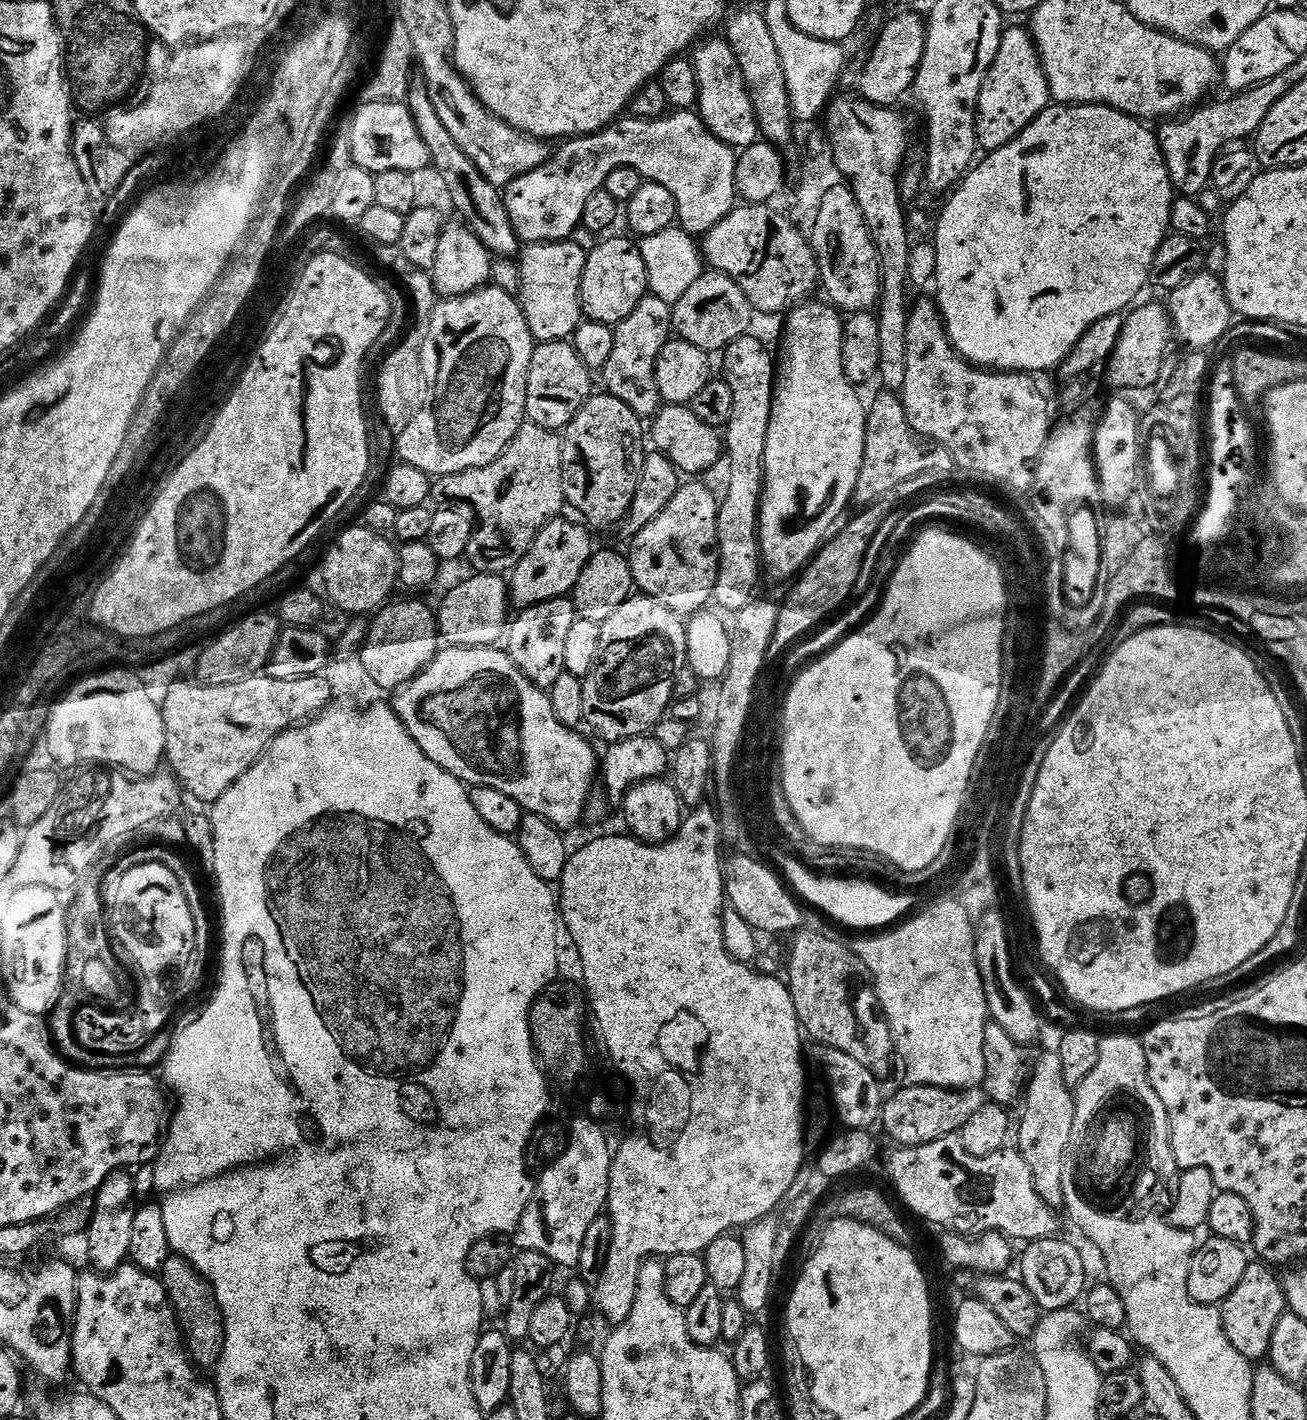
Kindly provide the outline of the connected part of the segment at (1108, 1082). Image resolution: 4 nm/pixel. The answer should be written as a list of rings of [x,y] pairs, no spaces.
[[[1117,1034],[1115,1036],[1104,1036],[1099,1044],[1098,1063],[1092,1072],[1075,1091],[1075,1114],[1073,1133],[1071,1135],[1072,1148],[1078,1150],[1087,1141],[1089,1126],[1094,1118],[1118,1092],[1128,1092],[1139,1103],[1144,1105],[1144,1111],[1149,1121],[1167,1121],[1166,1106],[1162,1106],[1162,1098],[1154,1094],[1154,1086],[1150,1086],[1148,1067],[1146,1066],[1146,1050],[1143,1039],[1136,1034]]]

